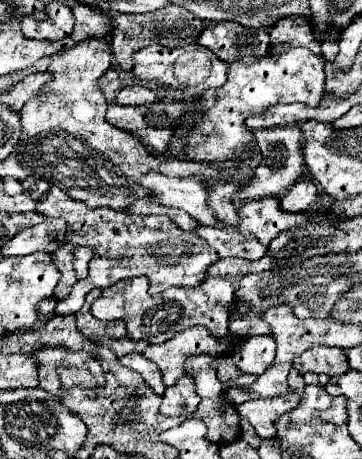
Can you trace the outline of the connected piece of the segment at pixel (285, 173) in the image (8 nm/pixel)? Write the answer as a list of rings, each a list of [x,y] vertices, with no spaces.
[[[278,125],[278,127],[268,127],[268,129],[256,129],[254,135],[256,135],[256,143],[258,143],[260,155],[262,155],[258,175],[248,187],[244,187],[236,193],[234,203],[252,201],[254,197],[276,197],[282,191],[286,191],[288,187],[292,187],[304,173],[304,153],[302,153],[304,137],[302,137],[302,129],[298,125],[286,125],[286,127]]]

